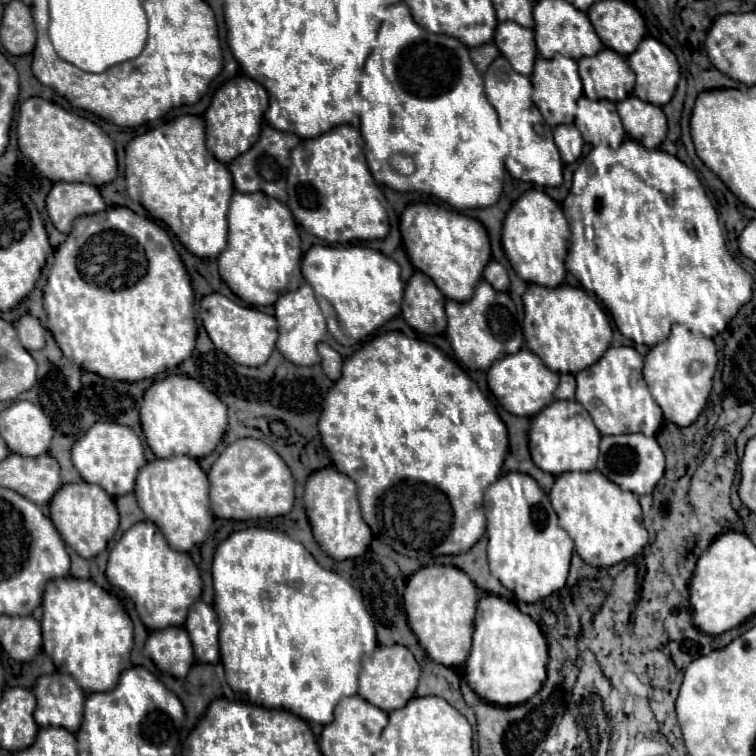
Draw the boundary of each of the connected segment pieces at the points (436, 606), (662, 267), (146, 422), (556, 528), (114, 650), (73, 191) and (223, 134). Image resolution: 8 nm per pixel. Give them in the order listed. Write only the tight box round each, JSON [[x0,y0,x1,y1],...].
[[403,566,479,666],[563,132,753,346],[141,376,227,458],[485,472,573,602],[43,578,133,692],[47,182,107,234],[205,76,269,164]]

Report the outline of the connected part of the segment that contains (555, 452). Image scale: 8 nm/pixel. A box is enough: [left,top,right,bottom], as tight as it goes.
[529,400,601,476]

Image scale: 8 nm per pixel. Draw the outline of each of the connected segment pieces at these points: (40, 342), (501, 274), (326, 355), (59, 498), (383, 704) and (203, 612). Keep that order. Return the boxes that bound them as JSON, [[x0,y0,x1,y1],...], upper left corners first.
[[17,314,45,352],[483,260,509,292],[317,342,343,382],[49,482,119,558],[359,646,421,712],[185,600,219,664]]

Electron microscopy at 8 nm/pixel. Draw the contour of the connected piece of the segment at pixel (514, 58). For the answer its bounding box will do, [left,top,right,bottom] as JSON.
[495,22,537,76]

